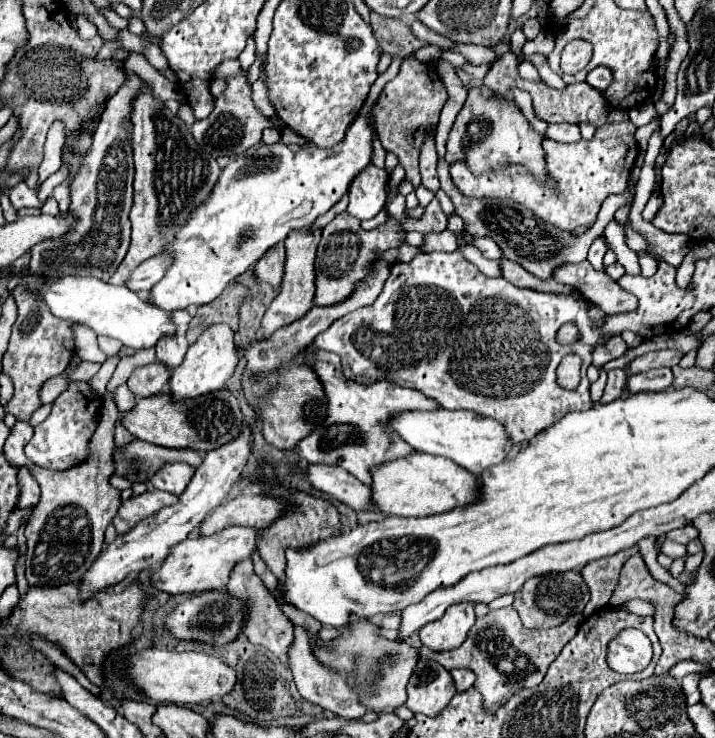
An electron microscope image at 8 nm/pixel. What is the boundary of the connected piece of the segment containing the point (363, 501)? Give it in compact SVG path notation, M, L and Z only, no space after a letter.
M309 464L305 472L313 488L329 494L353 510L371 510L371 490L355 476L347 474L347 470L339 466Z

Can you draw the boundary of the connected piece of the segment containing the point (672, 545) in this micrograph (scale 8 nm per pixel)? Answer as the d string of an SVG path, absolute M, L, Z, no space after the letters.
M665 540L663 546L661 546L661 552L671 556L671 558L679 558L679 556L685 556L685 546L683 544L677 544L673 540Z

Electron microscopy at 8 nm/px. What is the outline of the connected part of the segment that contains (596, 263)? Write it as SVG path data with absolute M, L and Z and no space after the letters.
M599 236L599 238L593 242L593 246L591 246L591 250L589 250L589 256L587 256L587 260L591 262L591 266L593 266L595 270L603 270L603 268L605 268L605 266L603 266L603 256L605 256L605 252L607 252L607 246L605 246L603 238Z

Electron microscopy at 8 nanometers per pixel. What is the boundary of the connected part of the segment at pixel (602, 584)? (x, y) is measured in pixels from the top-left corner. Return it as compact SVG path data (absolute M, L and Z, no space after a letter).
M637 544L627 548L627 550L621 550L619 554L615 556L607 556L607 558L599 558L595 562L589 562L585 568L583 568L583 580L587 582L589 590L591 590L591 600L589 604L585 606L585 616L597 612L599 608L607 606L615 586L617 586L617 580L619 580L619 572L623 568L623 564L627 562L629 556L633 556L637 552Z

